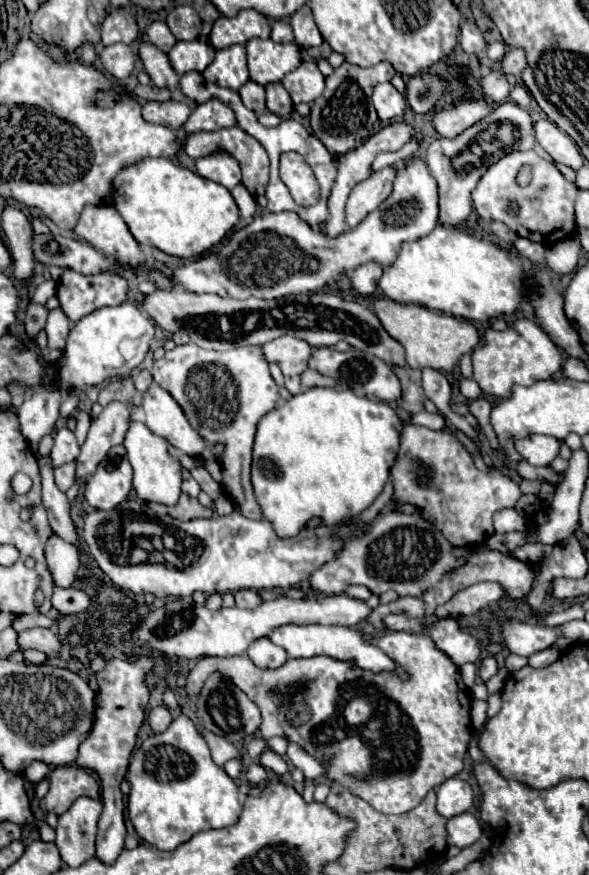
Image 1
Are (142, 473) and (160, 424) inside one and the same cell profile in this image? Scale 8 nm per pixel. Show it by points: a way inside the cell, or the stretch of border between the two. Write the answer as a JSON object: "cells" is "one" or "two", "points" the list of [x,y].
{"cells":"two","points":[[142,420],[153,434],[168,440],[182,454]]}

